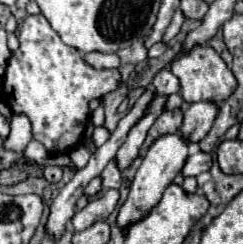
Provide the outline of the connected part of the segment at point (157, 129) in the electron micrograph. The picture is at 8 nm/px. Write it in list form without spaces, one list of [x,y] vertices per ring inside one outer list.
[[[174,109],[174,111],[166,111],[166,113],[162,113],[162,115],[156,119],[156,123],[150,127],[142,151],[146,151],[146,149],[148,149],[158,137],[168,135],[168,133],[178,133],[180,123],[182,123],[182,111],[180,111],[180,109]]]

